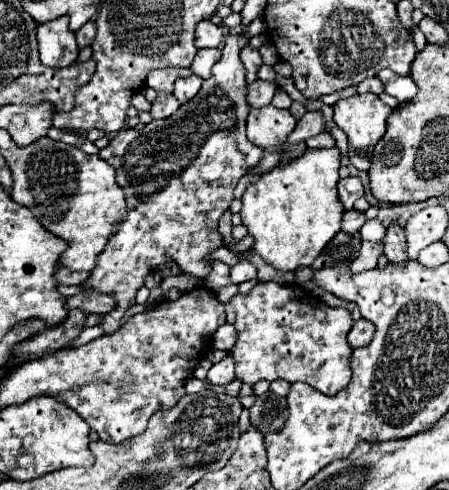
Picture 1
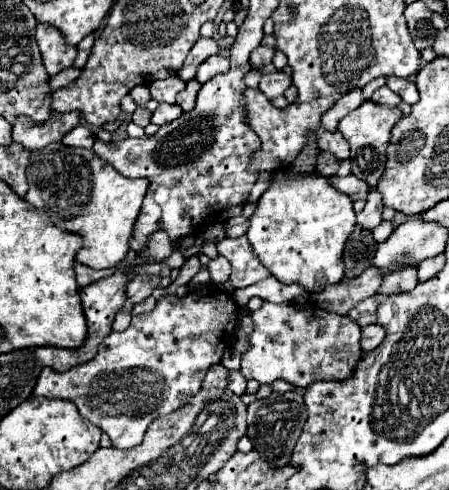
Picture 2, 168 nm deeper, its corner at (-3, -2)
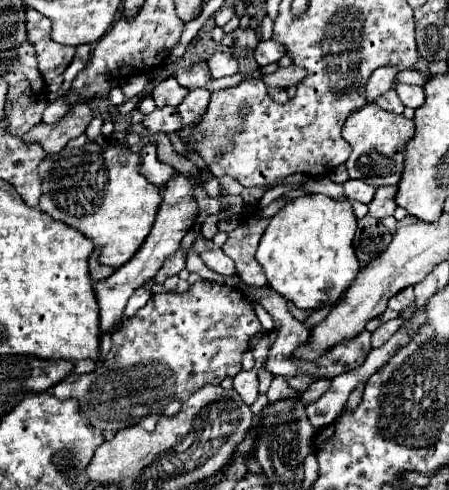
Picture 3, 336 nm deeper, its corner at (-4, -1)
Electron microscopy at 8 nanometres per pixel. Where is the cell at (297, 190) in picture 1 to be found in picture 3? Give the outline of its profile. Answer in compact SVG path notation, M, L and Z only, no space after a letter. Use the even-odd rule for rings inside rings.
M327 195L297 197L271 217L255 257L271 289L293 301L299 309L317 311L339 301L361 269L353 249L355 231L357 217L349 201L335 201Z

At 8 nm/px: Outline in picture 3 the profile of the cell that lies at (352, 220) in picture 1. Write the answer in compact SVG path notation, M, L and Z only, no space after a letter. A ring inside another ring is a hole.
M379 187L375 199L369 203L369 215L375 219L393 215L393 211L397 209L395 195L397 195L397 187Z

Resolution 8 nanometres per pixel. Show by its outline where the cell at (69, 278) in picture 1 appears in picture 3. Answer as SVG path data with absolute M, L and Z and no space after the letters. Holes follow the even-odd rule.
M99 253L91 255L91 259L89 259L89 267L91 267L91 277L93 277L93 281L107 279L107 277L113 273L113 269L111 269L111 267L107 267L107 265L99 263Z

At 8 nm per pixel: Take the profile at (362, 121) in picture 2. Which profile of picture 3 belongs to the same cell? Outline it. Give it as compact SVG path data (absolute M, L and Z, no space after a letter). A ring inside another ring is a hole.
M369 103L361 111L349 115L349 119L343 125L343 139L353 147L353 153L349 157L347 171L351 179L361 179L373 187L383 185L397 185L403 171L403 149L415 135L415 123L411 119L405 119L403 115L391 115L377 107L375 103Z

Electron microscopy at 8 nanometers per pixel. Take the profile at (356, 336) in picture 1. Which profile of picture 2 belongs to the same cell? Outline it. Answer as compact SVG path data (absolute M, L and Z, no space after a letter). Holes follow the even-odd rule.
M372 324L372 326L364 326L362 328L362 338L360 338L360 346L364 352L368 350L374 350L382 340L384 340L384 330L378 326L378 324Z

